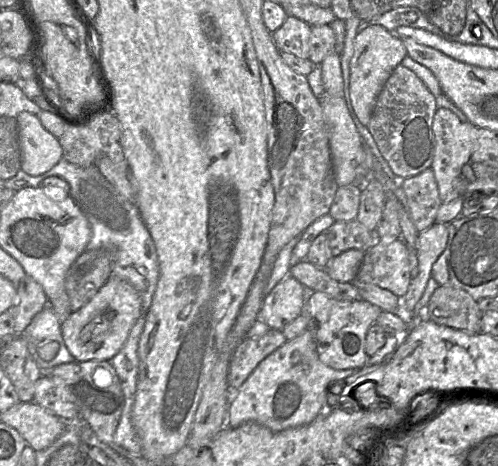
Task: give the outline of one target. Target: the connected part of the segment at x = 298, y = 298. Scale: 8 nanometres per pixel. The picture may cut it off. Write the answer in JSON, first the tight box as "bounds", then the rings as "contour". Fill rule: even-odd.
{"bounds":[259,275,306,330],"contour":[[[288,275],[264,296],[259,319],[272,329],[282,330],[302,312],[306,290],[297,279]]]}

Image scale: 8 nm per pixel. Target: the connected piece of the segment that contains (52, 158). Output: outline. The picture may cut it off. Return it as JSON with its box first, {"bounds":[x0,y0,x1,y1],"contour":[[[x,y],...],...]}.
{"bounds":[16,112,63,176],"contour":[[[21,112],[16,118],[21,147],[21,170],[41,176],[63,158],[59,139],[47,131],[37,115]]]}

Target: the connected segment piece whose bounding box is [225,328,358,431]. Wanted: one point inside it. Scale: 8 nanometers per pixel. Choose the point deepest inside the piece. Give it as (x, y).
(289, 388)

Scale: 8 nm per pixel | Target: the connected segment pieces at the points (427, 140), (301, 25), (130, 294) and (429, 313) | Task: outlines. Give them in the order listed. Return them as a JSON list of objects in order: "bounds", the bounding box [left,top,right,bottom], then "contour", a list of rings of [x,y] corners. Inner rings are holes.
[{"bounds":[368,64,438,180],"contour":[[[403,64],[398,65],[380,92],[368,125],[382,156],[399,180],[431,167],[435,153],[433,121],[438,109],[424,82]]]},{"bounds":[272,16,311,59],"contour":[[[287,16],[284,23],[273,32],[272,38],[279,51],[308,59],[311,27],[299,18]]]},{"bounds":[61,276,141,361],"contour":[[[112,276],[80,309],[72,311],[61,324],[64,343],[77,361],[112,359],[126,342],[141,315],[140,294],[128,282]]]},{"bounds":[425,285,482,333],"contour":[[[444,285],[434,291],[425,311],[427,319],[468,333],[481,332],[482,314],[470,294]]]}]

